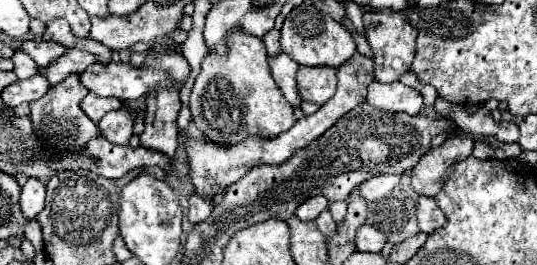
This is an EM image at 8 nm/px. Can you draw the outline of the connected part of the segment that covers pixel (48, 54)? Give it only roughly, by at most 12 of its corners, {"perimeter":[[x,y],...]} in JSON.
{"perimeter":[[27,40],[21,44],[39,68],[65,54],[57,42]]}

